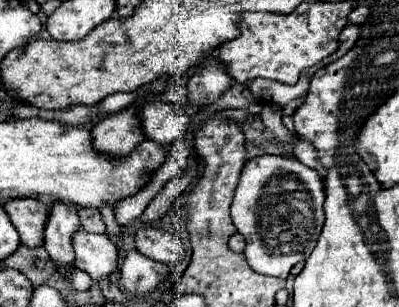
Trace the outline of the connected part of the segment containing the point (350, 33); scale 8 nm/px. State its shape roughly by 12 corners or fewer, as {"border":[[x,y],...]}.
{"border":[[347,24],[341,32],[341,46],[329,58],[323,58],[321,66],[345,56],[361,34],[359,26]]}

